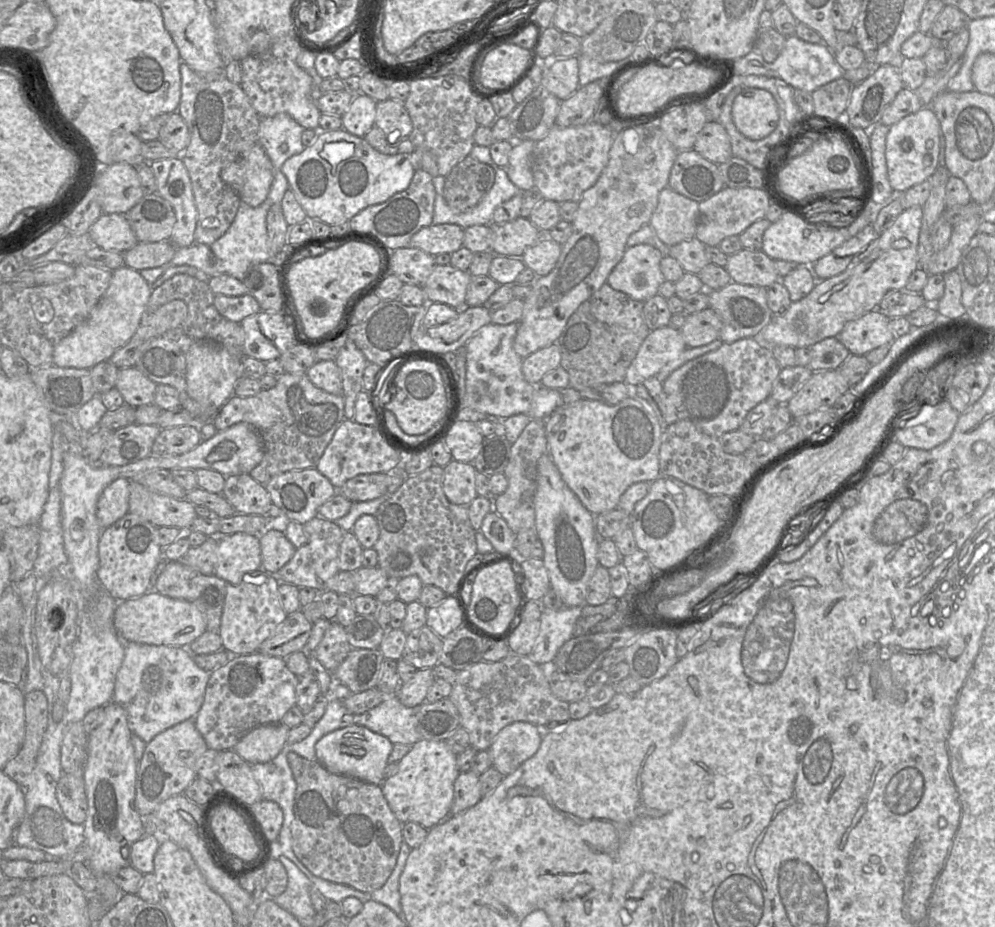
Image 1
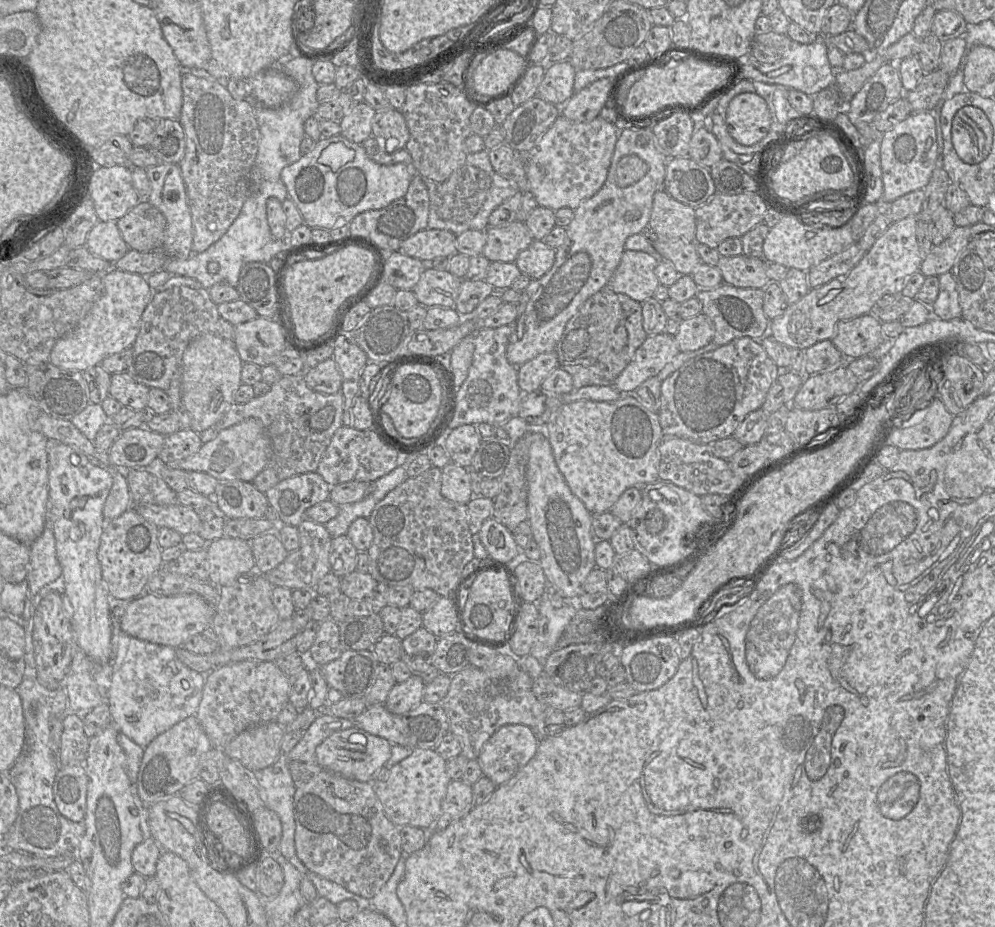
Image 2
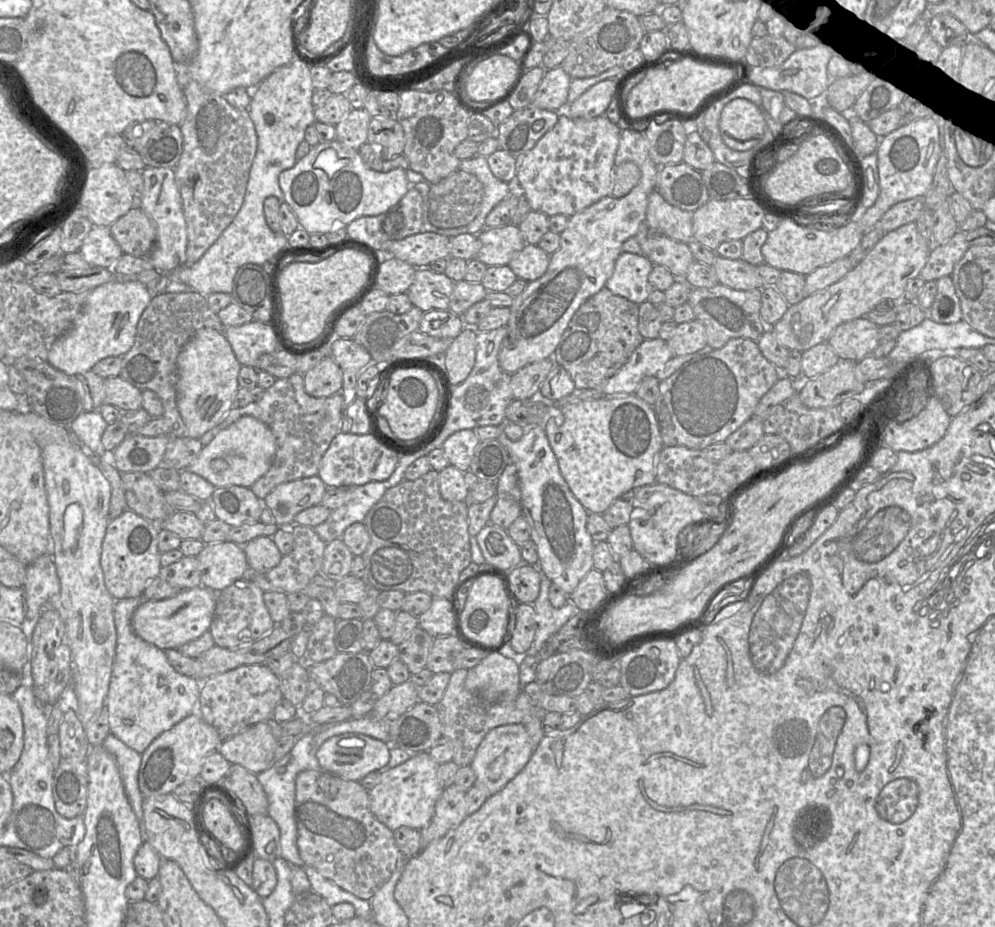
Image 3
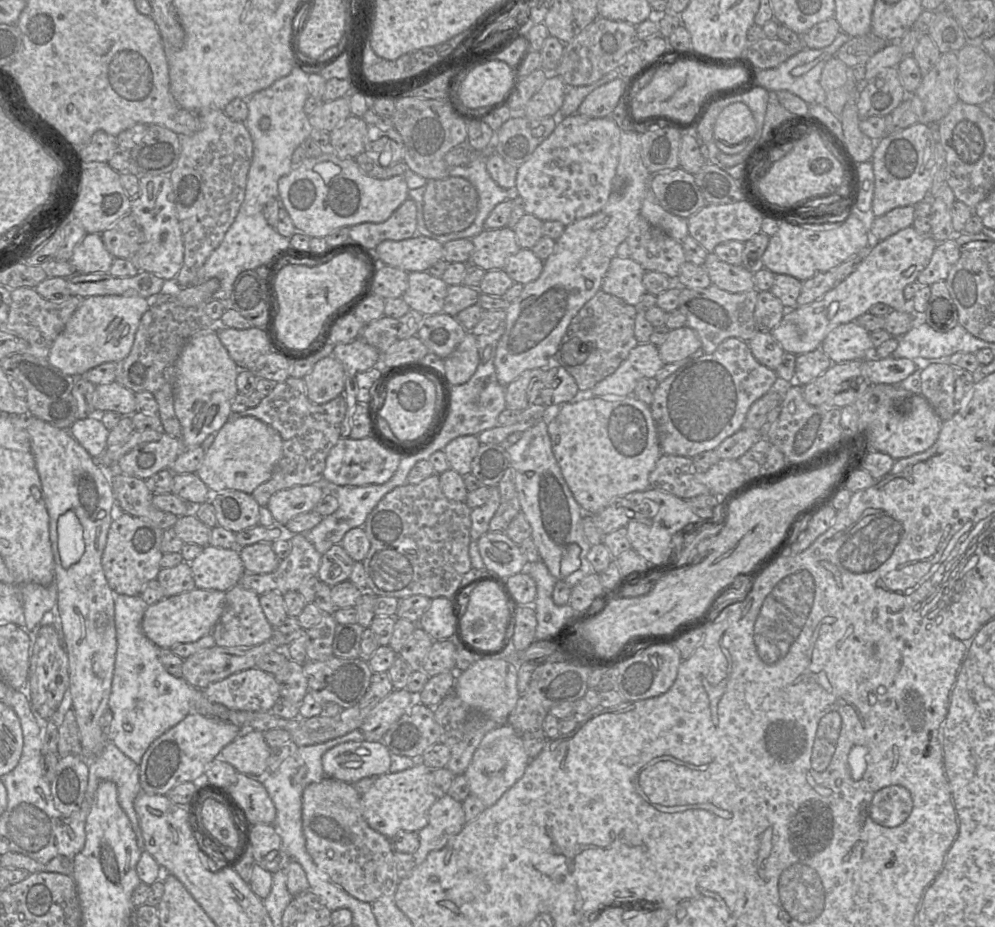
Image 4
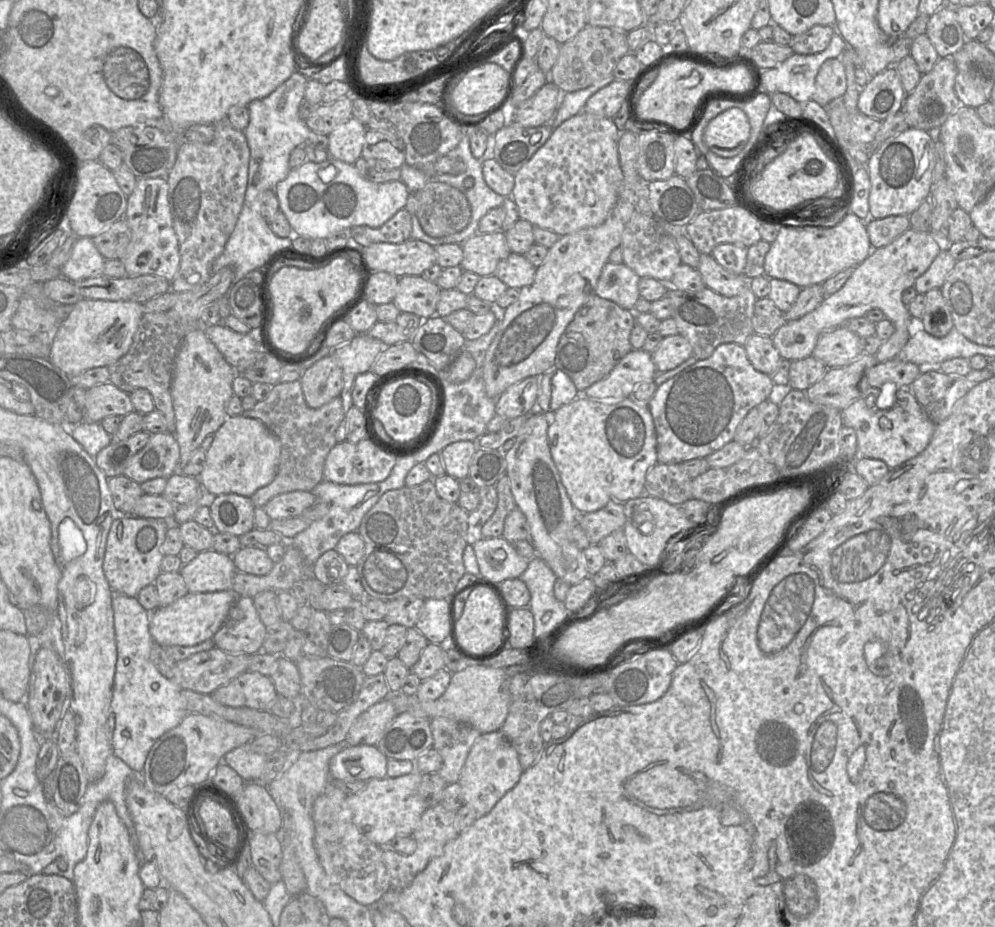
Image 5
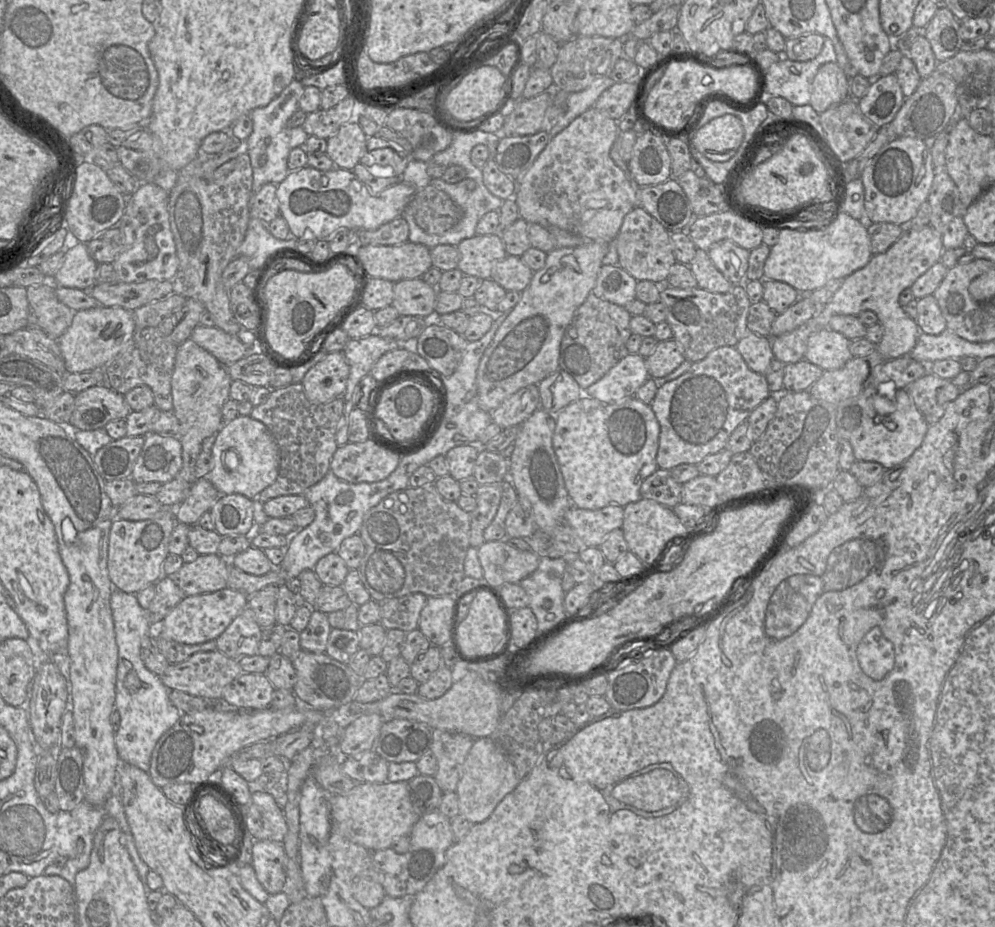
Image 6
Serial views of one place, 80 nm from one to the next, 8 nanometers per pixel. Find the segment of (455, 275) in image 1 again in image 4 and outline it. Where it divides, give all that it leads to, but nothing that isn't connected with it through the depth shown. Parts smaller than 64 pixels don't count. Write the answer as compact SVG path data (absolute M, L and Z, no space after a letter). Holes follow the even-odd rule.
M427 271L410 272L402 298L410 309L429 316L443 312L448 287L441 277L432 276Z

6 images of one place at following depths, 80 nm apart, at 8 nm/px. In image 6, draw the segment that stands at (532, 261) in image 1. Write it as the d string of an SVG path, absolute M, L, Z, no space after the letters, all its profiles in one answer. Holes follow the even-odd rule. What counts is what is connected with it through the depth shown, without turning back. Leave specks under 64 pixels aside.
M507 255L496 263L491 279L506 291L522 292L530 283L533 273L519 256Z

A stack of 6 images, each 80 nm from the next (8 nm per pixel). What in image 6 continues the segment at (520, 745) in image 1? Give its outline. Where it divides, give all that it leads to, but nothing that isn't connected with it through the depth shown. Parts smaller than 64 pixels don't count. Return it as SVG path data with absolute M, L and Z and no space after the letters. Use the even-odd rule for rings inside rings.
M491 737L475 739L462 765L455 791L458 797L459 814L472 824L484 822L502 799L514 791L520 782L512 762Z

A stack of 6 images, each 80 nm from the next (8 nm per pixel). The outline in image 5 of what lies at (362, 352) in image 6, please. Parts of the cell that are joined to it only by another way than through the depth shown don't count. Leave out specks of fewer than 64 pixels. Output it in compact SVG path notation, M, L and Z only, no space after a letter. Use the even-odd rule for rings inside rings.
M356 334L349 342L335 348L334 355L343 370L343 418L336 431L337 443L347 440L350 409L354 405L352 390L357 375L370 371L378 355L387 347L380 340L368 334Z

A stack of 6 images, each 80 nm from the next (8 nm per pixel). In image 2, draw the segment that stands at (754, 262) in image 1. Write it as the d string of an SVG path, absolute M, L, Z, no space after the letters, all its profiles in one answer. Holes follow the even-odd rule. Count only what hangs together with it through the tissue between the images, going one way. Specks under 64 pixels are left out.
M721 256L717 264L723 282L740 288L762 288L770 282L766 270L767 263L763 257Z

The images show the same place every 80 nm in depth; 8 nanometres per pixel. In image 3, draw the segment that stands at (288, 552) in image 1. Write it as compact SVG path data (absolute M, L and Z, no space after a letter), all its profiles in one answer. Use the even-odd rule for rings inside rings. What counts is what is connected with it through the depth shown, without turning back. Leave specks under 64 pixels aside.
M260 536L243 546L249 573L264 573L277 566L283 555L270 536Z

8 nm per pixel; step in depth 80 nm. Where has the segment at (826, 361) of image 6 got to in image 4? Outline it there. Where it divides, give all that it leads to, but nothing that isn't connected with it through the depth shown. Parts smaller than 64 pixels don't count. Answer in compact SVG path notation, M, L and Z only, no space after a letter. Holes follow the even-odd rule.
M857 321L838 325L823 340L820 348L833 364L863 360L872 355L870 332Z

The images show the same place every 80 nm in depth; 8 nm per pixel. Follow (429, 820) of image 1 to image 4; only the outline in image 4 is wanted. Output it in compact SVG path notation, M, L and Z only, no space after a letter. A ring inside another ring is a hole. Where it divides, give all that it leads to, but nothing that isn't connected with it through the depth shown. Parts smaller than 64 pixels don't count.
M419 762L410 769L376 777L371 788L361 796L362 815L367 824L388 839L398 832L418 832L428 823L428 814L437 798L430 791L431 769Z

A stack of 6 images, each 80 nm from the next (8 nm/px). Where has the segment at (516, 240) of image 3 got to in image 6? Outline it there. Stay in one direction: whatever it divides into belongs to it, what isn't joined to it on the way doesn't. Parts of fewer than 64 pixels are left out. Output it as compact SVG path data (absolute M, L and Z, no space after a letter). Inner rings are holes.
M500 233L475 234L457 245L459 251L458 269L463 275L481 280L491 278L492 269L508 254Z

